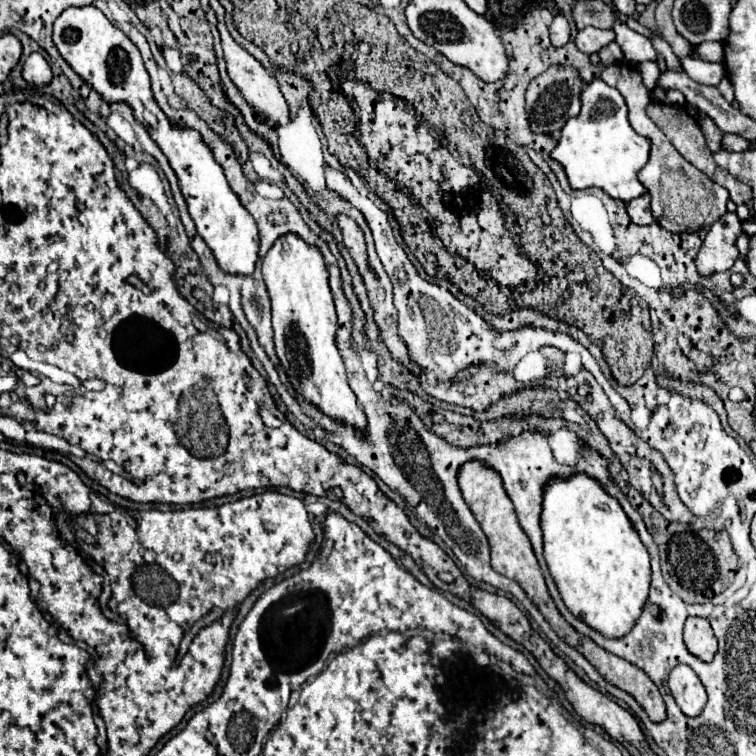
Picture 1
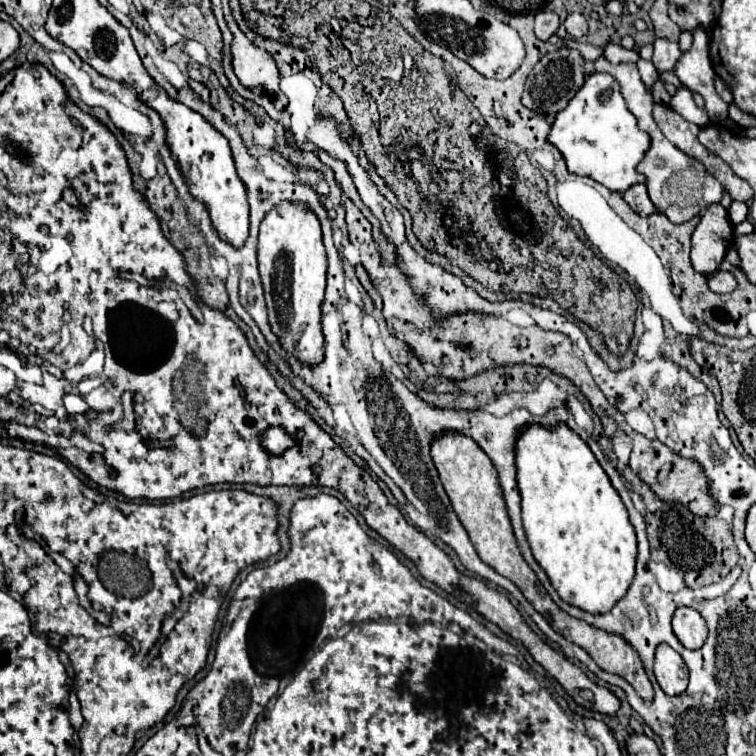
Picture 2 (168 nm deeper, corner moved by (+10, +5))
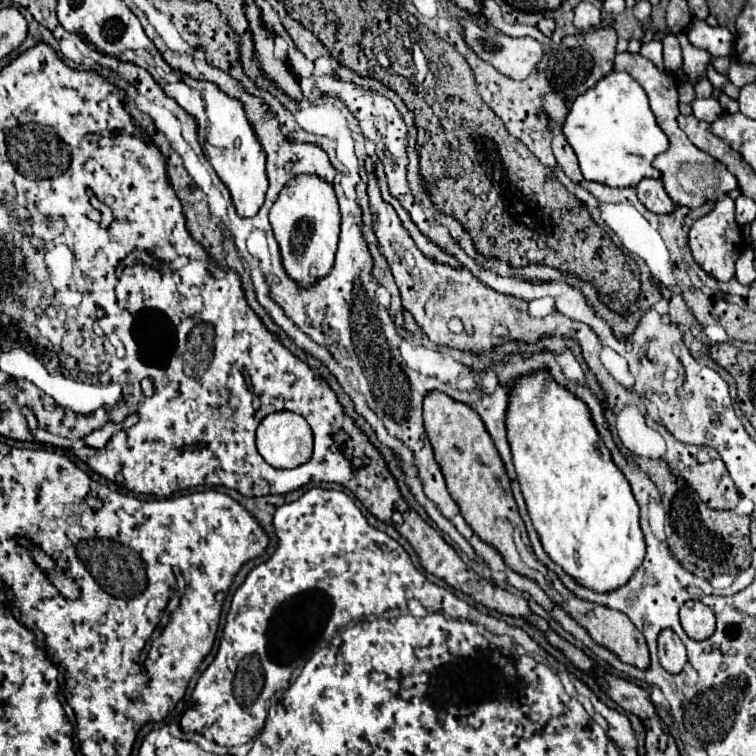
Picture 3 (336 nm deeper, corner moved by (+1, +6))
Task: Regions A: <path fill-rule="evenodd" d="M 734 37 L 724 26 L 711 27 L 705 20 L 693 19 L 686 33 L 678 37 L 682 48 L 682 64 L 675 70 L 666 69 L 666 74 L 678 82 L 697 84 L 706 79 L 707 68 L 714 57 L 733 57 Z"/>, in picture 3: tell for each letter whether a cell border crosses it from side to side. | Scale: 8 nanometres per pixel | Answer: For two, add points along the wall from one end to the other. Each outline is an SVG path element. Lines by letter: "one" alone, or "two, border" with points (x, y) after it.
A: two, border (684, 34), (690, 43), (706, 49), (714, 56)

